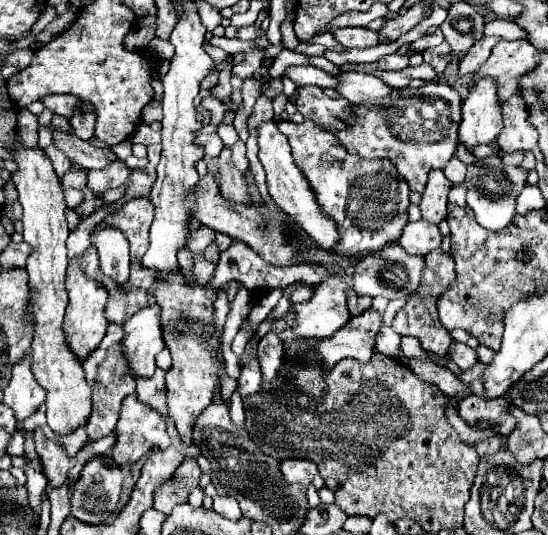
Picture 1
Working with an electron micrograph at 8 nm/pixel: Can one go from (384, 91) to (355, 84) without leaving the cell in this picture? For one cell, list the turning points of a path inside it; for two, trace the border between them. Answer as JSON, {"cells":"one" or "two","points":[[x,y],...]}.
{"cells":"one","points":[[369,87]]}

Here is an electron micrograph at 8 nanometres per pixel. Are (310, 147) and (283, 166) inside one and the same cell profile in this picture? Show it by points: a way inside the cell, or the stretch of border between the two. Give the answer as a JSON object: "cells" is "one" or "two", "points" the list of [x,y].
{"cells":"two","points":[[276,123],[279,132],[287,136],[295,164],[299,167],[299,170],[303,171],[313,194]]}

